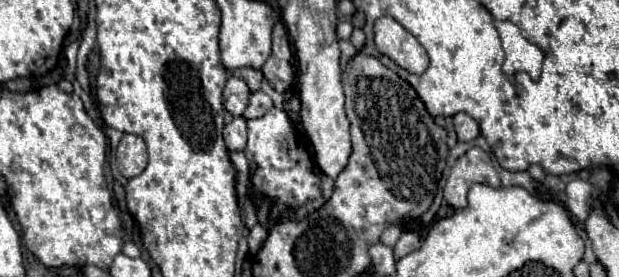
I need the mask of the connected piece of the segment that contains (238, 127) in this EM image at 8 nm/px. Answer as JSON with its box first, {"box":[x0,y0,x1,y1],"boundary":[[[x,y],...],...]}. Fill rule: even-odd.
{"box":[223,116,247,150],"boundary":[[[243,116],[233,118],[223,130],[227,150],[243,150],[247,144],[247,120]]]}

